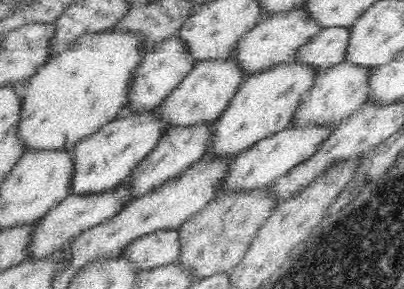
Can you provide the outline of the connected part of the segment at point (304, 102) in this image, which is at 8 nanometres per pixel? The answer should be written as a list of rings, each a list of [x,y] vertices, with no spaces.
[[[337,63],[325,70],[319,70],[313,77],[310,87],[295,105],[295,110],[287,123],[287,129],[312,127],[335,127],[342,120],[350,117],[364,103],[367,94],[367,77],[370,69],[349,64]]]

